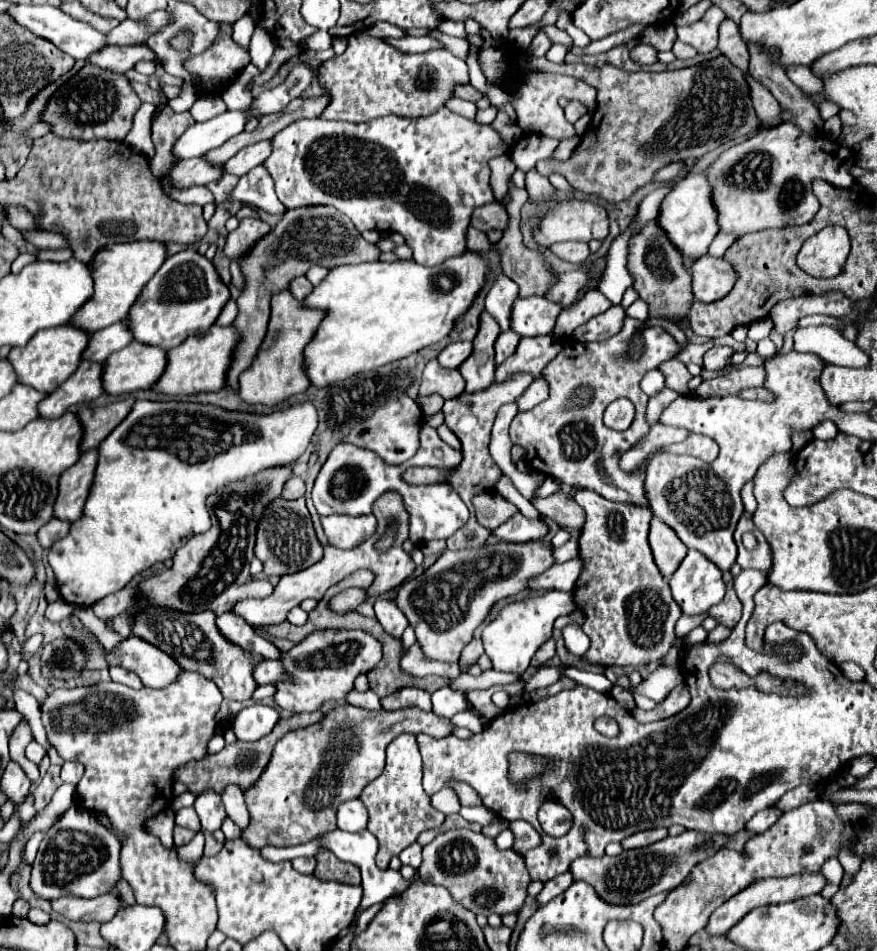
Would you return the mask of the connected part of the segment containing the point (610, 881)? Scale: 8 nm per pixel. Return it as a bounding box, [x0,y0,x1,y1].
[572,830,730,902]

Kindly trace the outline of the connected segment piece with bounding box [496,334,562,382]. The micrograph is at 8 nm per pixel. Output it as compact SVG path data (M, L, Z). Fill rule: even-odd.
M552 334L522 338L516 354L512 354L502 366L496 368L496 382L504 382L506 378L510 378L510 374L514 374L514 370L526 370L528 374L534 374L534 378L538 378L560 350L562 342Z

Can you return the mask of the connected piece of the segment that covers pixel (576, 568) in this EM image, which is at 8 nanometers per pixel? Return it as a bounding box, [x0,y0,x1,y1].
[530,558,582,590]

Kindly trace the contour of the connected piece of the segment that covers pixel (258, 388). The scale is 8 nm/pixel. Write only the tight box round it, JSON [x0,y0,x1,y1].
[240,292,324,406]

